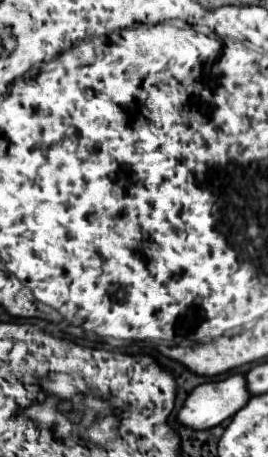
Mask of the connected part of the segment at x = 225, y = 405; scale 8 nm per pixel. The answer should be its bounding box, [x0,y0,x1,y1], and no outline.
[176,374,250,430]

